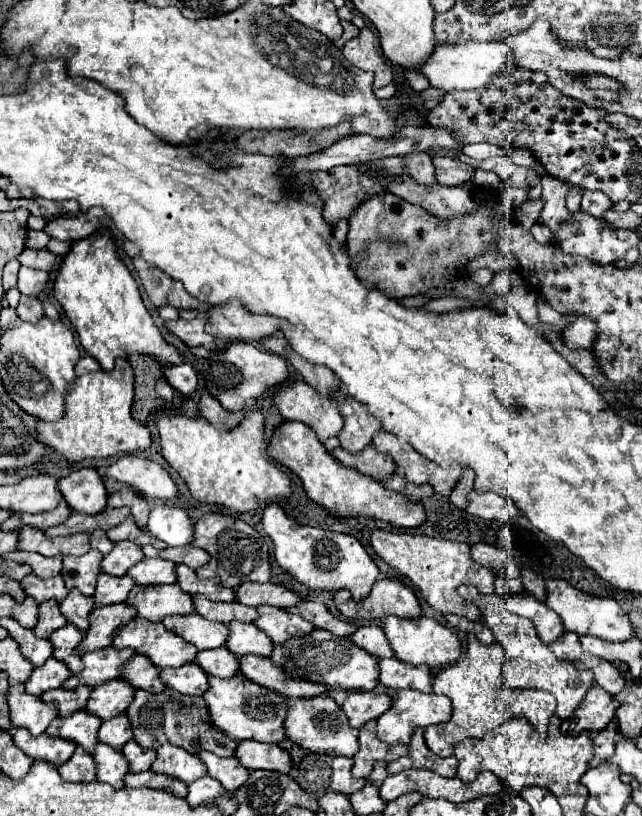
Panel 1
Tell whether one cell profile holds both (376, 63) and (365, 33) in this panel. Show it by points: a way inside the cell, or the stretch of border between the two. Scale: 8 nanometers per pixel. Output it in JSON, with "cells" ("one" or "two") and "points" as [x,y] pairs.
{"cells":"one","points":[[367,48]]}

